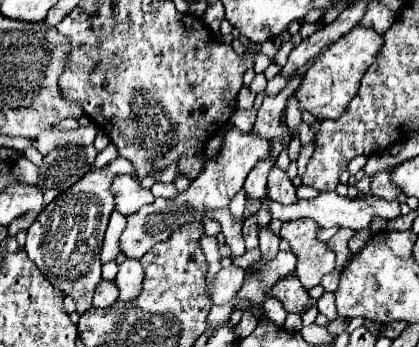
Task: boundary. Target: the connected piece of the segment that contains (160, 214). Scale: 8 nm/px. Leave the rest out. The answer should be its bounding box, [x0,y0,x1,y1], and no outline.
[121,128,269,258]

